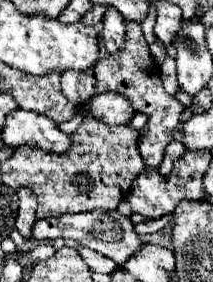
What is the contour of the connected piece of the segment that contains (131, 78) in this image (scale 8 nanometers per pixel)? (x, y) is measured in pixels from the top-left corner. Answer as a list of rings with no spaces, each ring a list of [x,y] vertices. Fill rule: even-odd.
[[[128,21],[124,47],[116,55],[104,55],[102,59],[98,59],[92,71],[64,71],[62,93],[66,95],[68,101],[76,105],[84,105],[92,95],[98,95],[104,91],[114,91],[114,93],[124,95],[132,103],[132,107],[136,107],[136,113],[148,115],[148,123],[146,123],[148,131],[146,135],[142,135],[142,143],[138,145],[138,149],[148,167],[158,167],[164,157],[166,145],[172,141],[172,133],[180,125],[180,115],[184,111],[184,105],[164,91],[158,67],[154,65],[154,59],[150,57],[152,55],[150,55],[148,43],[144,41],[140,25],[136,21]],[[134,57],[148,57],[148,59],[136,61]]]

